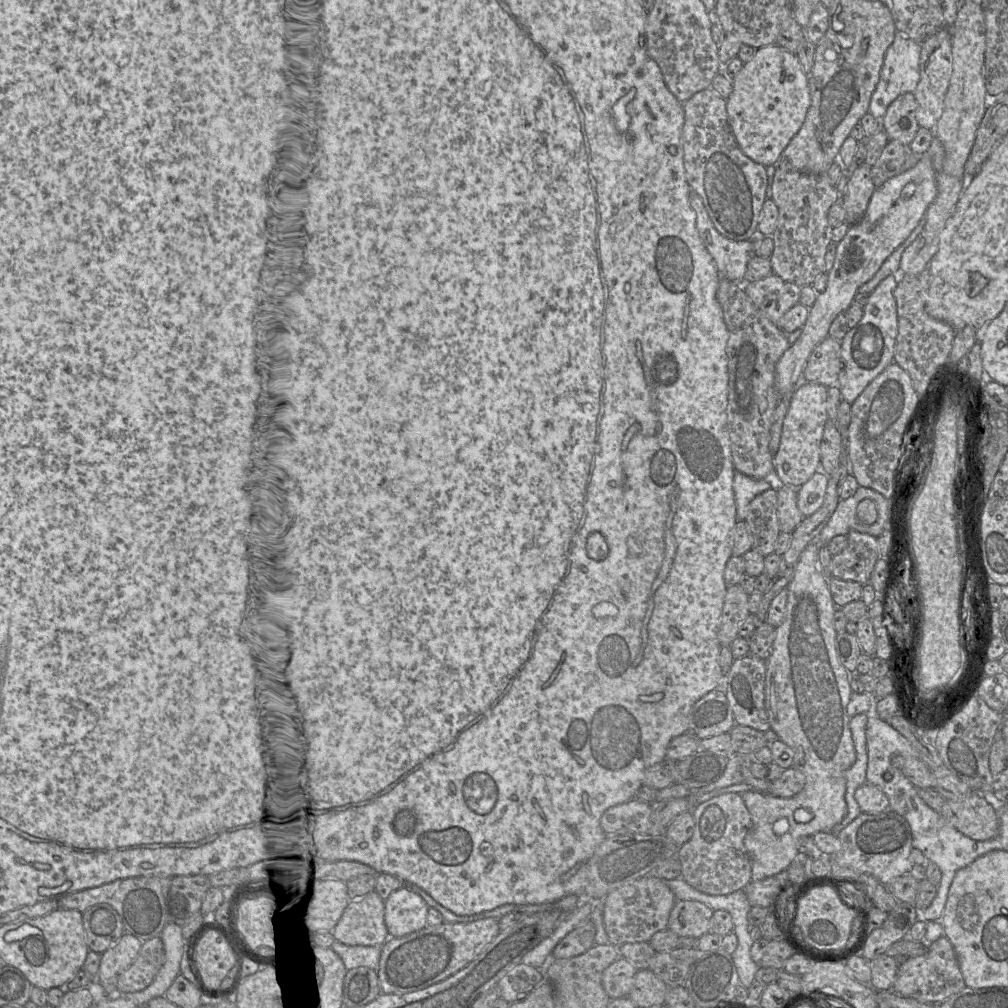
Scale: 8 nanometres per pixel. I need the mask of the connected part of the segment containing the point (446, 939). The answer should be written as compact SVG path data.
M485 918L469 923L444 921L404 937L389 937L381 946L377 970L381 993L407 994L446 980L475 960L499 932L499 920Z

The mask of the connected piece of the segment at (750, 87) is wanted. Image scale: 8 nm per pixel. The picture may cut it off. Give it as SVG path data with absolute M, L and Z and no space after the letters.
M778 44L757 49L755 55L744 62L741 70L732 78L733 91L726 99L729 124L742 152L753 161L767 168L774 168L782 152L802 127L811 104L808 75L795 52Z

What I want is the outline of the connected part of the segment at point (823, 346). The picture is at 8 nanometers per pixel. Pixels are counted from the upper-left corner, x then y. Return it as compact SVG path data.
M829 336L819 343L806 362L802 382L838 387L838 375L843 368L840 348L840 341Z

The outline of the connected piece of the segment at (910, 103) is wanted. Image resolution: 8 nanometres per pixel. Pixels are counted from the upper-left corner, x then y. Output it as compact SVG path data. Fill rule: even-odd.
M912 92L898 96L881 118L882 129L889 140L898 140L909 145L920 126L916 119L918 103Z

